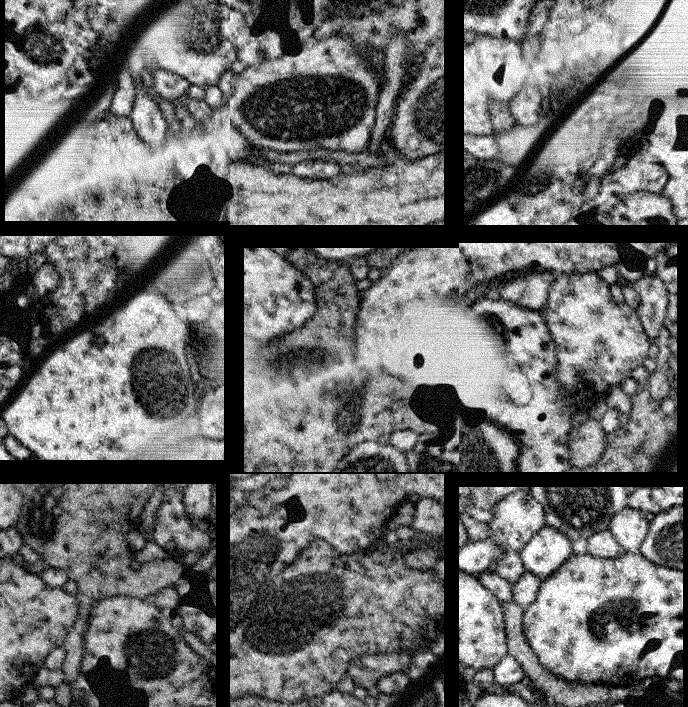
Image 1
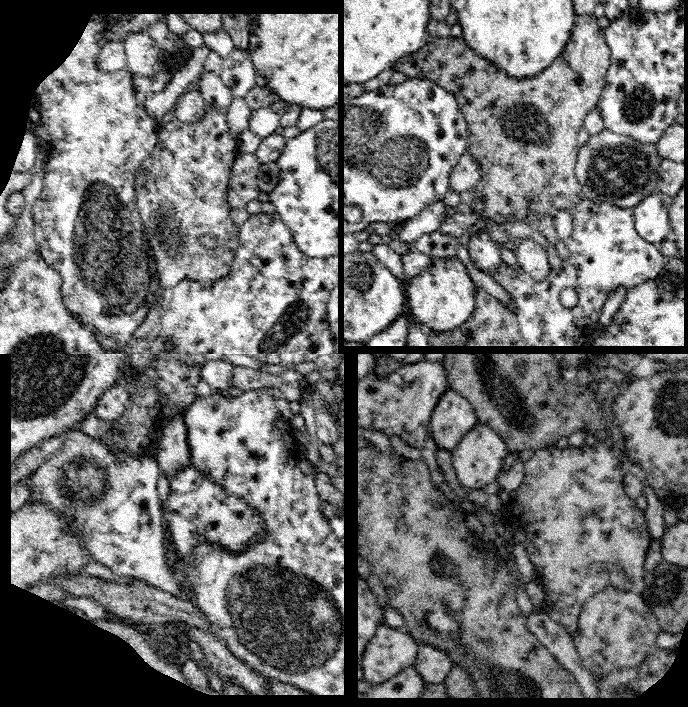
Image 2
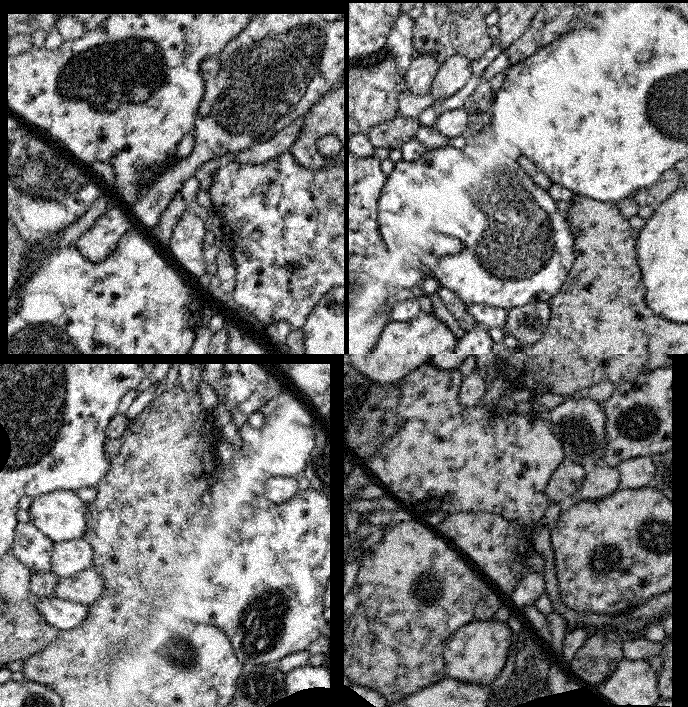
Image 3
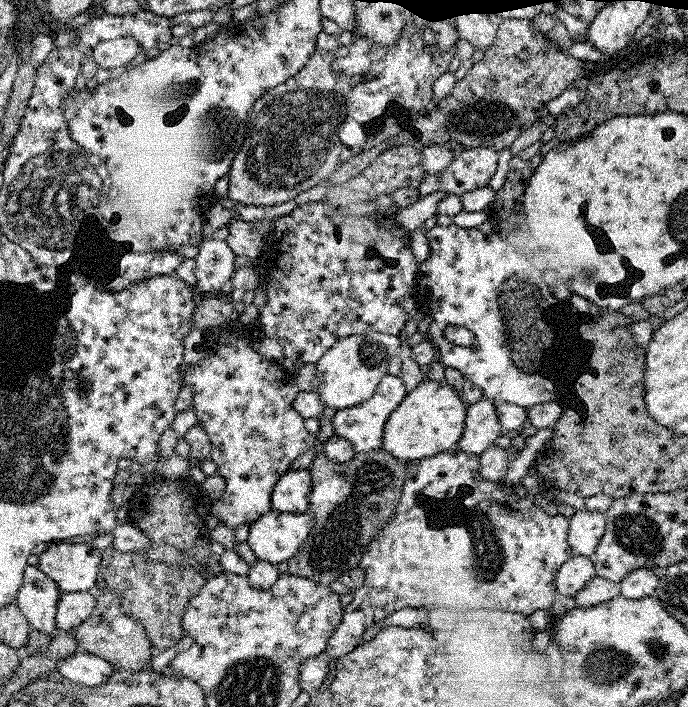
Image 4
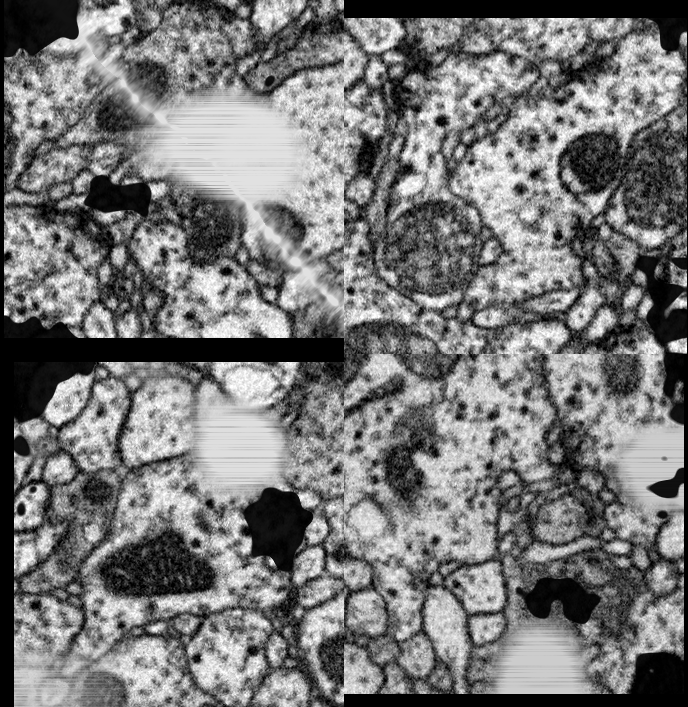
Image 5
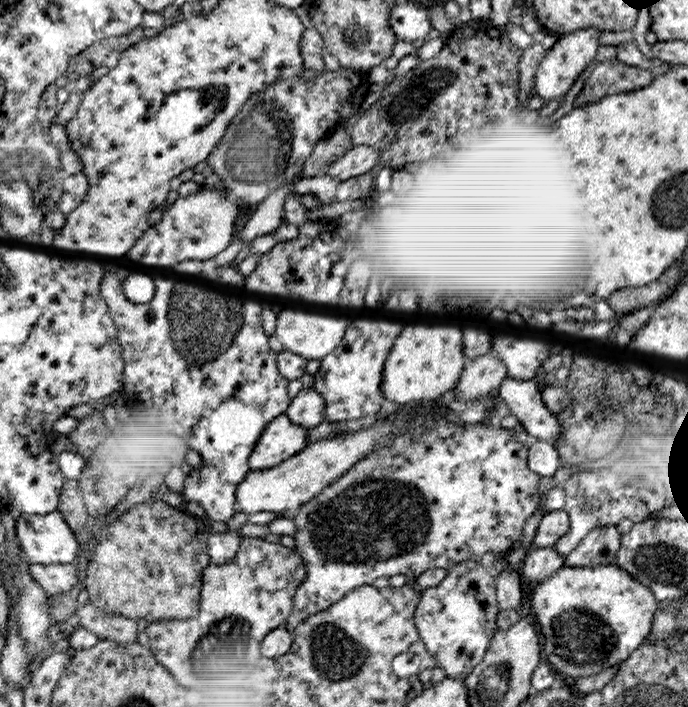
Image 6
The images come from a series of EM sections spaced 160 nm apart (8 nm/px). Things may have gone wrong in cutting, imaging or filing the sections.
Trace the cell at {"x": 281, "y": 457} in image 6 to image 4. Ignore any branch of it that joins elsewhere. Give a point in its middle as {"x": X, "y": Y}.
{"x": 293, "y": 493}

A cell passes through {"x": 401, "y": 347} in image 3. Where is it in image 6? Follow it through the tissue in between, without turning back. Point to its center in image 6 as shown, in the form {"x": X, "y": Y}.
{"x": 427, "y": 358}

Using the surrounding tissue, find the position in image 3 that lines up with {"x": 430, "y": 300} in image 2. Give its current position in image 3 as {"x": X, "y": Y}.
{"x": 367, "y": 354}

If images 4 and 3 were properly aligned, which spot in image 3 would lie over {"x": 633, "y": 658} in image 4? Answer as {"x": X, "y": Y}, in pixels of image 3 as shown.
{"x": 636, "y": 546}

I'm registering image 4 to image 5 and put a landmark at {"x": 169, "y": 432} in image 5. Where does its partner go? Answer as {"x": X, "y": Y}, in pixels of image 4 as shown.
{"x": 453, "y": 424}

